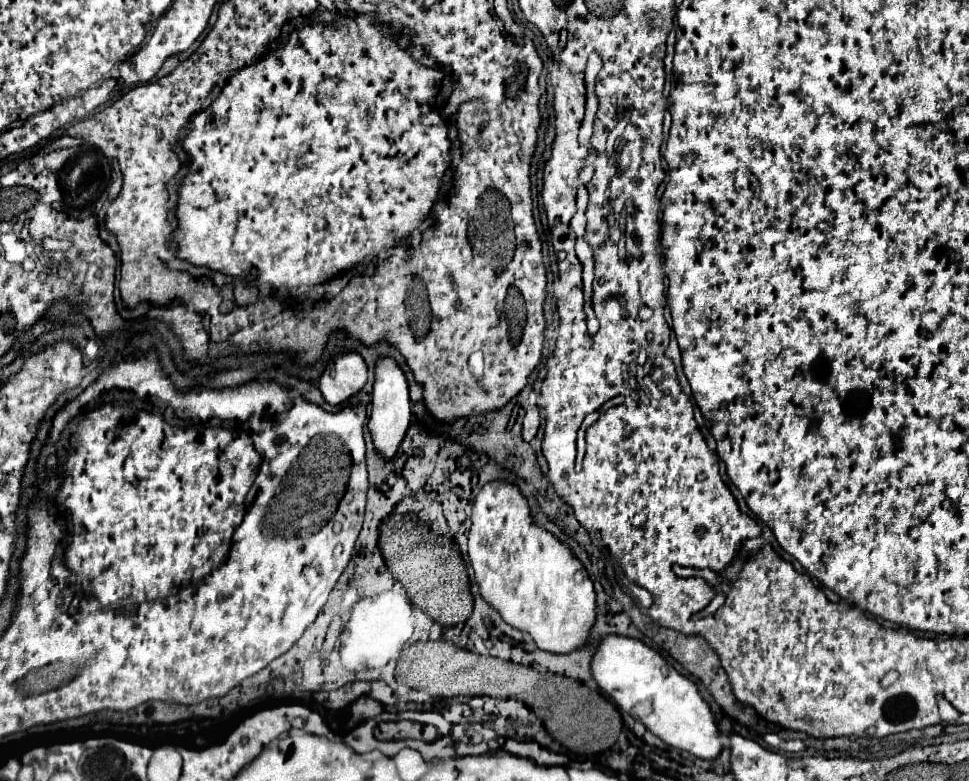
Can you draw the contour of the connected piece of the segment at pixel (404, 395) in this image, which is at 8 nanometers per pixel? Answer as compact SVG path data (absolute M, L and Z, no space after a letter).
M380 359L376 363L376 381L372 391L372 415L368 419L368 429L372 433L374 449L384 457L384 461L392 461L398 453L398 447L410 427L410 397L408 397L408 383L394 359Z

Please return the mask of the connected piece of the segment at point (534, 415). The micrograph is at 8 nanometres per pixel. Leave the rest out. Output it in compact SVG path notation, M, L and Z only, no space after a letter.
M532 405L526 409L526 415L524 415L524 429L522 429L522 437L526 443L530 443L536 433L538 433L538 427L540 427L540 409L538 405Z

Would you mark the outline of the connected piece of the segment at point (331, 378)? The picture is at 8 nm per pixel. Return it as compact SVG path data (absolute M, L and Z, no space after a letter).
M344 353L336 357L332 367L320 377L320 391L326 403L340 405L366 385L366 363L358 353Z

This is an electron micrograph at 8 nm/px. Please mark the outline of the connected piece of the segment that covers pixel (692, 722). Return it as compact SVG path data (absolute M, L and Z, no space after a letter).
M608 635L592 659L592 673L598 687L610 695L616 705L642 721L664 743L688 751L700 759L716 759L722 753L722 737L708 701L700 695L698 685L678 673L654 649L632 637Z

